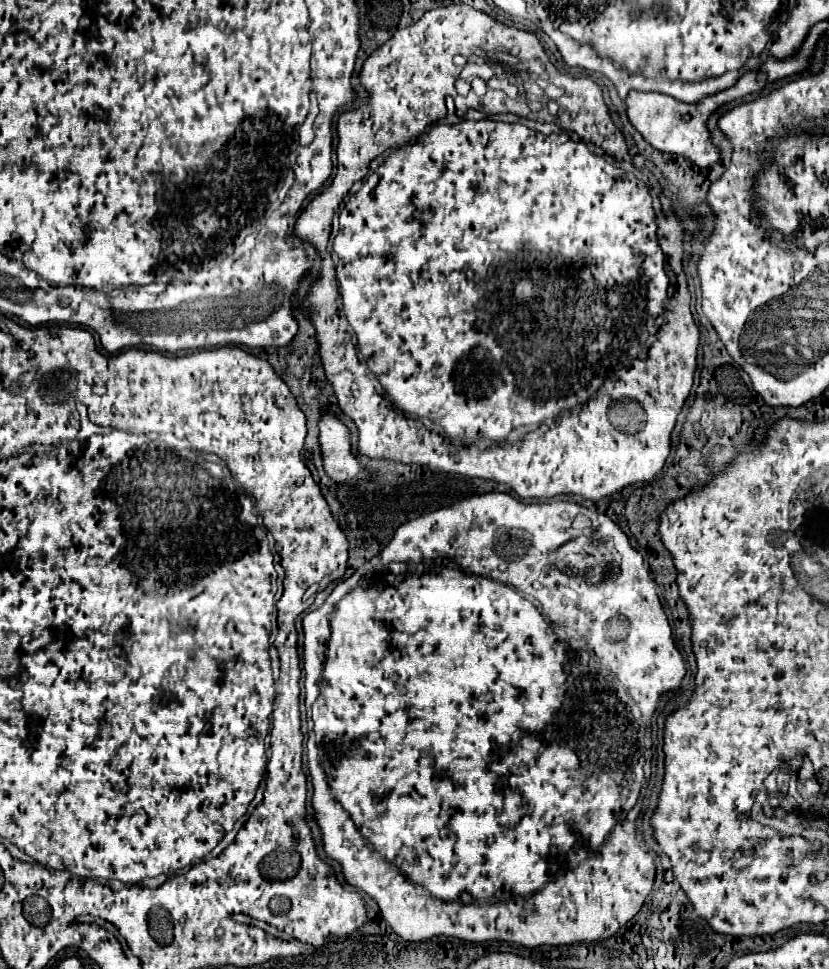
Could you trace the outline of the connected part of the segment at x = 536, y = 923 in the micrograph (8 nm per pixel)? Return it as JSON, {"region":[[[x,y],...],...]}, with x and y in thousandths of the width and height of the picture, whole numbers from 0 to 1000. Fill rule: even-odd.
{"region":[[[591,508],[591,510],[581,510],[581,512],[569,512],[567,516],[557,516],[557,518],[550,518],[545,522],[531,524],[526,528],[519,528],[519,530],[504,533],[499,537],[492,537],[490,541],[485,541],[478,547],[473,559],[461,568],[458,580],[470,582],[468,586],[463,586],[461,599],[454,599],[454,601],[439,603],[439,605],[429,605],[425,609],[425,605],[420,605],[420,596],[417,596],[415,601],[410,601],[403,607],[403,611],[396,615],[396,619],[384,630],[372,632],[367,636],[367,640],[364,640],[364,646],[367,646],[367,710],[372,712],[372,715],[368,713],[372,747],[369,767],[372,795],[374,795],[376,811],[379,811],[376,832],[381,836],[381,848],[384,848],[384,852],[388,857],[388,867],[391,867],[393,881],[413,894],[417,910],[422,914],[441,921],[446,927],[451,927],[456,931],[456,935],[458,935],[461,947],[475,958],[475,962],[480,966],[485,966],[487,970],[495,970],[495,972],[519,970],[524,966],[545,966],[545,968],[562,970],[562,972],[608,970],[608,972],[647,978],[647,976],[656,976],[656,974],[676,976],[676,974],[717,972],[717,970],[736,968],[758,949],[762,949],[770,943],[770,939],[774,937],[779,925],[786,918],[789,902],[791,902],[789,881],[782,879],[774,863],[767,859],[765,844],[755,844],[755,838],[770,826],[772,811],[774,811],[774,805],[777,805],[774,791],[777,791],[777,778],[779,778],[779,743],[774,741],[774,737],[780,742],[785,742],[789,733],[791,733],[796,716],[818,712],[820,704],[823,704],[823,700],[828,696],[825,681],[823,681],[820,673],[813,667],[811,650],[806,646],[806,638],[801,634],[801,627],[799,627],[799,623],[796,623],[796,619],[791,615],[791,603],[789,603],[789,599],[784,594],[784,588],[782,588],[779,580],[760,563],[758,553],[729,530],[712,528],[709,524],[702,524],[702,520],[683,518],[683,516],[663,516],[663,518],[656,518],[656,520],[632,520],[632,518],[618,514],[618,512],[608,510],[608,508]],[[697,530],[704,530],[704,533],[712,535],[714,543],[704,551],[712,553],[714,559],[738,559],[741,566],[745,568],[745,572],[750,574],[748,584],[745,584],[748,590],[733,594],[731,599],[726,599],[729,609],[724,607],[719,617],[714,615],[714,638],[721,634],[721,638],[717,638],[717,642],[721,640],[721,644],[726,644],[726,648],[724,650],[712,650],[714,663],[707,665],[709,671],[714,671],[724,679],[724,683],[736,689],[736,693],[733,693],[733,689],[729,689],[721,683],[721,679],[717,675],[712,675],[704,669],[700,656],[690,648],[678,650],[678,648],[666,646],[637,617],[632,617],[625,609],[620,609],[620,607],[632,607],[634,603],[642,603],[649,596],[649,586],[651,586],[649,582],[659,574],[659,568],[671,568],[663,574],[666,580],[671,580],[676,584],[688,584],[688,586],[692,584],[692,572],[712,568],[707,555],[695,557],[700,553],[700,547],[692,547],[690,539],[692,539],[692,535]],[[528,576],[531,578],[548,578],[560,590],[569,590],[572,594],[565,594],[557,588],[526,584],[526,582],[470,582],[473,578],[475,580],[509,580],[509,578],[528,578]],[[745,702],[762,710],[762,720],[767,722],[770,729],[765,727],[765,722],[758,718],[755,710]],[[569,929],[610,929],[610,931],[555,933],[555,931],[569,931]]]}

